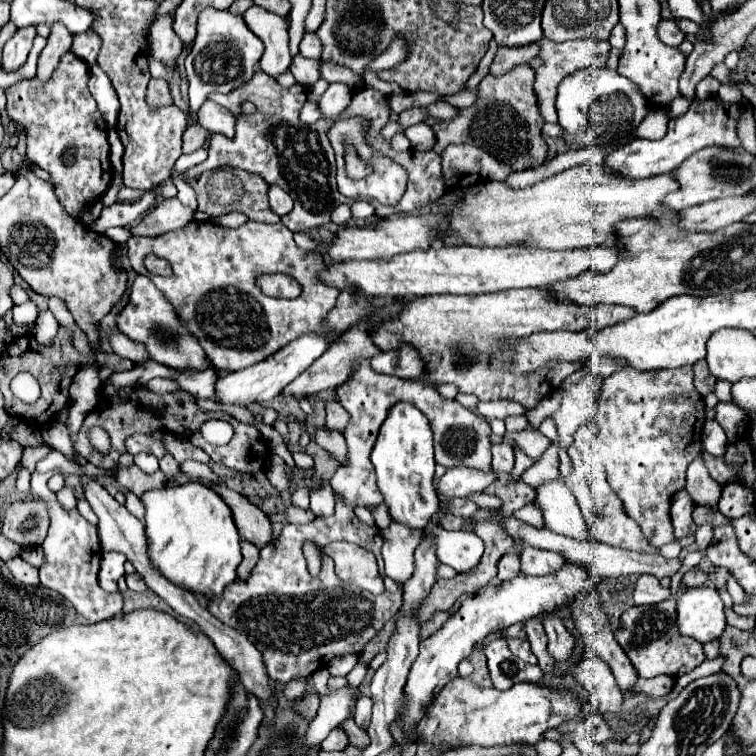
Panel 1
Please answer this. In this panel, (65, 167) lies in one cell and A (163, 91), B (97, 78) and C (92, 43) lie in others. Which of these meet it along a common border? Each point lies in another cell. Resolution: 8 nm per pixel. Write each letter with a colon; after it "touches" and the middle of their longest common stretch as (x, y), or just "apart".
A: apart
B: touches (95, 99)
C: touches (79, 58)

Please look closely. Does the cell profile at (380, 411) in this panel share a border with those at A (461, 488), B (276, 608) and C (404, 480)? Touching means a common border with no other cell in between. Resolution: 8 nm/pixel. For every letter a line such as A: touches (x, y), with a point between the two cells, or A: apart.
A: touches (470, 467)
B: touches (345, 503)
C: touches (378, 433)

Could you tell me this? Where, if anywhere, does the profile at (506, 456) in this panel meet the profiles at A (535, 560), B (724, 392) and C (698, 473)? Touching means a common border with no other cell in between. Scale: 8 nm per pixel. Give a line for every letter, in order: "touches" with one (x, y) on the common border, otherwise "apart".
A: apart
B: apart
C: apart

